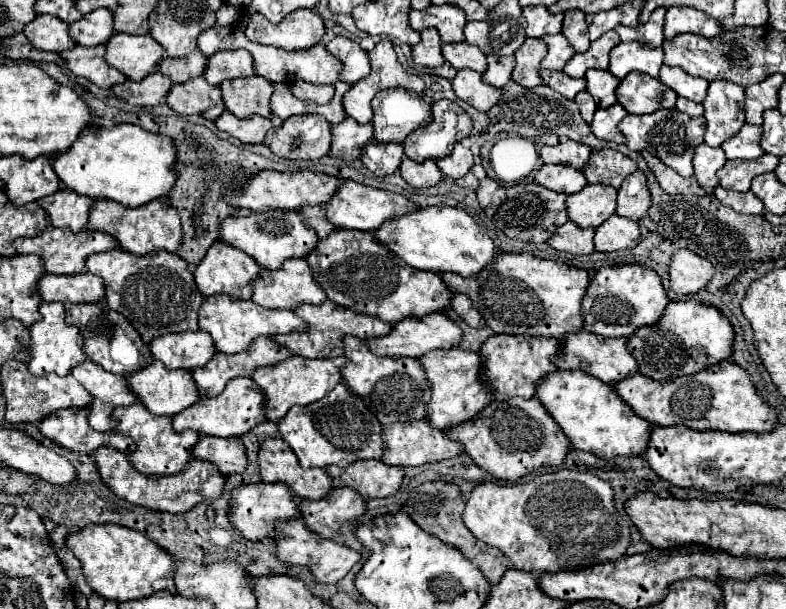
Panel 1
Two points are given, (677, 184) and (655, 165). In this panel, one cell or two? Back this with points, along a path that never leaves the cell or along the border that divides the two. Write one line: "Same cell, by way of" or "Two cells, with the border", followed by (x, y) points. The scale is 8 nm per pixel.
Same cell, by way of (666, 176)

